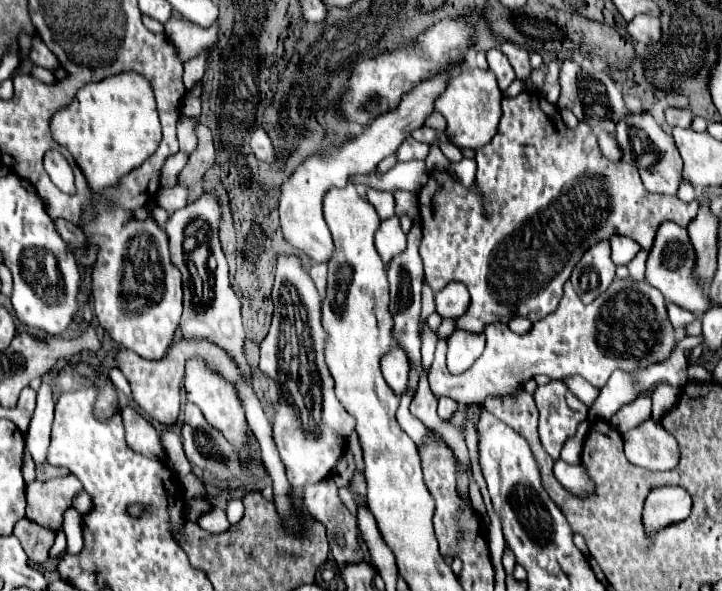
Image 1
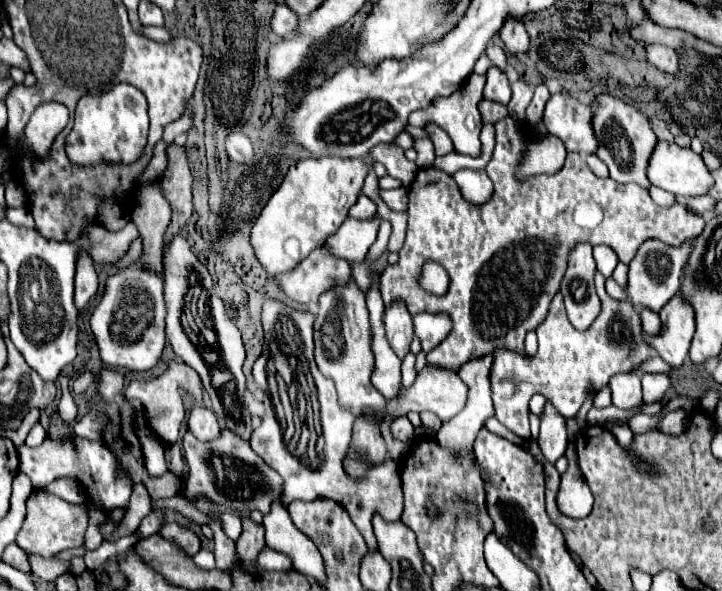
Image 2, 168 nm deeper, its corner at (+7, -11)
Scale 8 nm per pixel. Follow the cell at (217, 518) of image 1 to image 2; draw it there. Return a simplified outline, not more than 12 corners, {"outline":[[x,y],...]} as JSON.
{"outline":[[209,550],[193,556],[195,566],[201,570],[215,568],[215,556]]}

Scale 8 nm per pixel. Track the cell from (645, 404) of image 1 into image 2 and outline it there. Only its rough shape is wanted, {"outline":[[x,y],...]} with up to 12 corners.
{"outline":[[643,374],[643,402],[651,404],[667,392],[667,374]]}

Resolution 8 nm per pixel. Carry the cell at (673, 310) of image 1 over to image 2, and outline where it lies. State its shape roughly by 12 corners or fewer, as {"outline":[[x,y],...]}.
{"outline":[[641,308],[643,334],[659,332],[659,316],[649,308]]}

